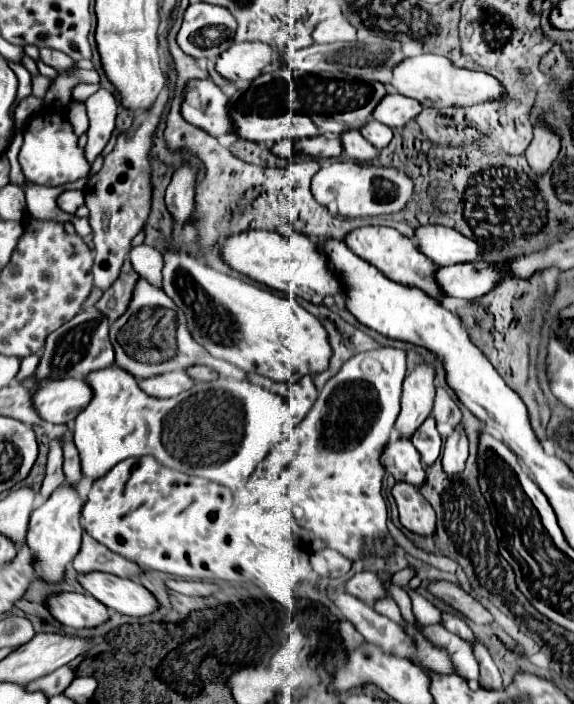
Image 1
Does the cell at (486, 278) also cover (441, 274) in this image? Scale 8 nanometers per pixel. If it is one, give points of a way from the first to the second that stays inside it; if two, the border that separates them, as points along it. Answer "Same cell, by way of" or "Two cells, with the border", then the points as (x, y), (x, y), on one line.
Same cell, by way of (464, 280)

